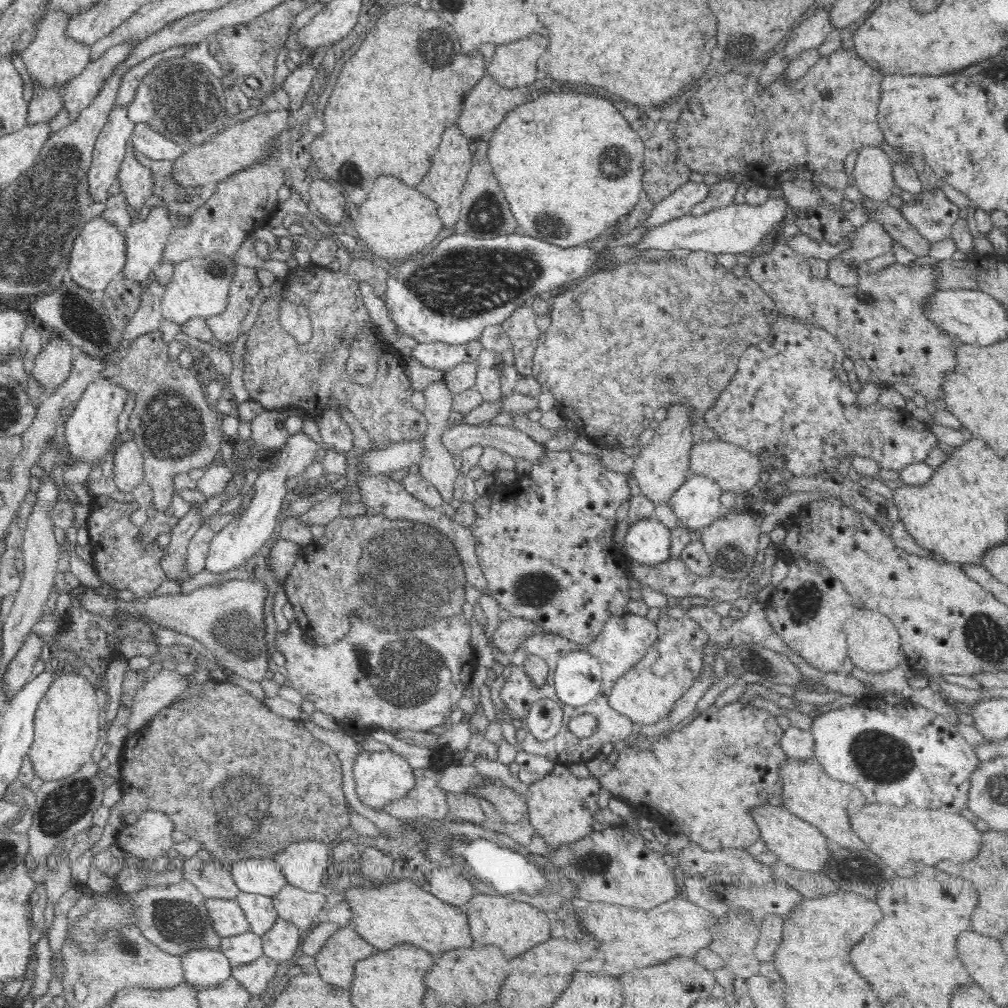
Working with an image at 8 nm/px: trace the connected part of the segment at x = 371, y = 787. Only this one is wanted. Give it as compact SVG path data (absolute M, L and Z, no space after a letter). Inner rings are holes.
M361 750L355 756L353 763L355 790L360 802L368 808L383 811L382 808L390 802L402 799L414 786L416 777L409 762L394 751L366 752Z

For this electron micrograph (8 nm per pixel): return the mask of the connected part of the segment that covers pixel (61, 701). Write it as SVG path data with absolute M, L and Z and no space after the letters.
M59 672L58 678L48 687L34 717L34 740L27 754L38 778L45 782L60 780L92 761L102 722L96 688L90 675L74 672Z

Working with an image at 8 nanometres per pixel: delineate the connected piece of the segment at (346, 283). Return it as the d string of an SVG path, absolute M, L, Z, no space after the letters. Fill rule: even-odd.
M354 260L347 270L334 271L322 265L310 264L303 272L307 274L309 282L304 294L304 277L285 277L281 297L266 298L259 307L255 325L247 330L243 384L249 398L258 401L264 410L283 410L295 406L314 416L326 414L326 410L349 410L366 430L372 450L385 449L392 443L408 442L410 439L423 442L420 439L426 435L428 422L410 400L414 389L404 369L406 357L400 351L387 342L379 346L377 377L370 384L352 381L344 364L355 332L362 330L362 326L375 326L358 286L368 282L377 298L383 299L390 274L386 270L378 270L374 262ZM299 297L305 302L312 328L312 338L306 344L300 344L279 323L279 303ZM258 324L266 324L268 328L260 328Z

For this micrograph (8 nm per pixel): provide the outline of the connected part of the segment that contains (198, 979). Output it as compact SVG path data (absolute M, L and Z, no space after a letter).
M188 950L180 958L185 982L192 985L220 985L231 976L232 967L222 951Z

